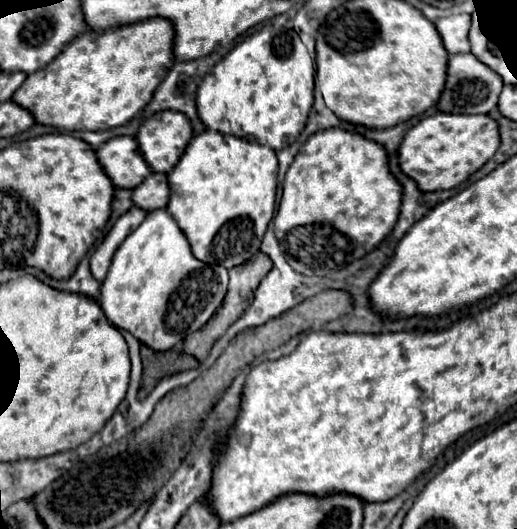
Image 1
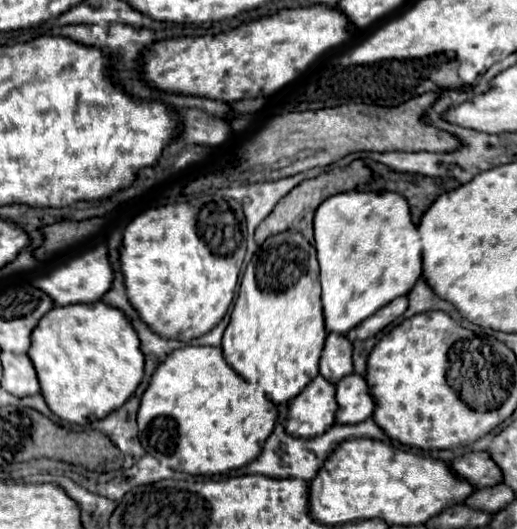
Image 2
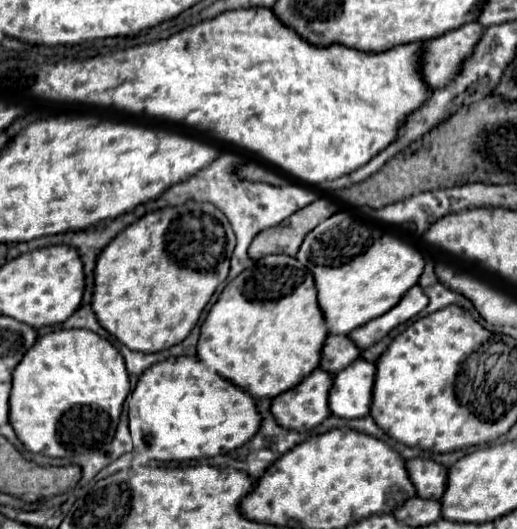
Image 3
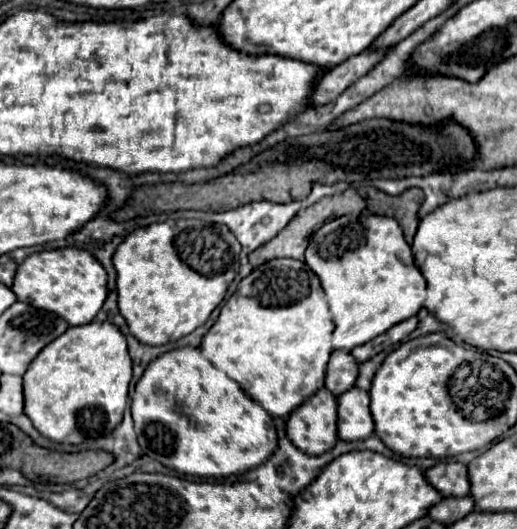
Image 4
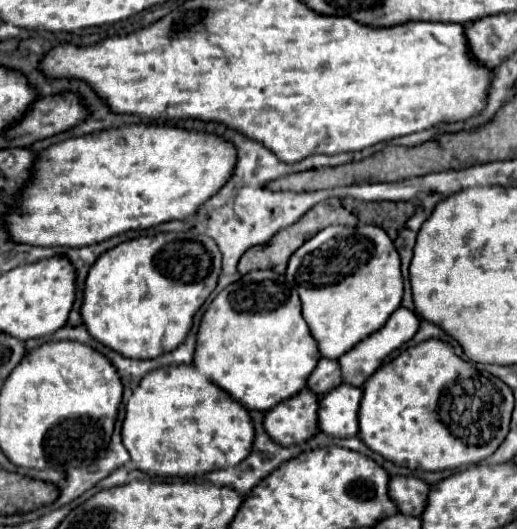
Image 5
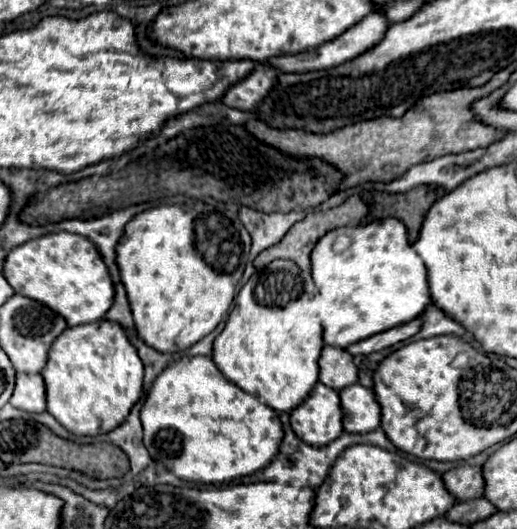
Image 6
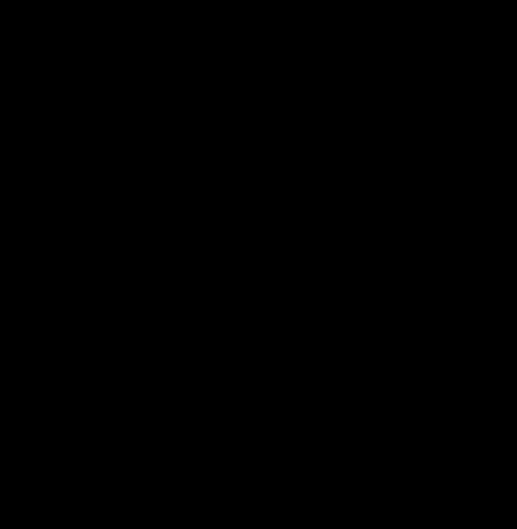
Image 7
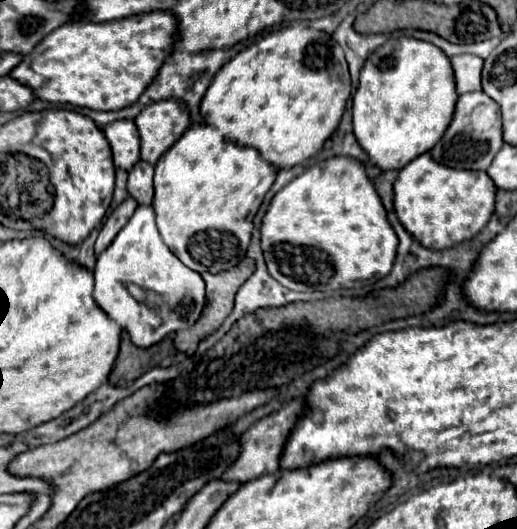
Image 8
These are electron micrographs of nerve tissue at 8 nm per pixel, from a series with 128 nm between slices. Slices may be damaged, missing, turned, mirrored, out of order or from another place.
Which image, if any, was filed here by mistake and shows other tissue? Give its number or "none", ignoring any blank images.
none

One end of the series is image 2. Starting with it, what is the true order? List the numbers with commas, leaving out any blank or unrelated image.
2, 6, 8, 4, 1, 3, 5

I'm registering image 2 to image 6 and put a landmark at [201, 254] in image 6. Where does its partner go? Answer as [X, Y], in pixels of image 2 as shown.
[199, 243]

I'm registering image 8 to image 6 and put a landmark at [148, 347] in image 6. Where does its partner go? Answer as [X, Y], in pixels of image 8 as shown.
[352, 157]

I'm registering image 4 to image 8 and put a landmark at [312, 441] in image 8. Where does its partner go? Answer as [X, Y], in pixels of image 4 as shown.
[255, 83]

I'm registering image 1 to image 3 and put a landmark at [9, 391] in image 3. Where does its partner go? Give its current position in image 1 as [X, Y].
[451, 44]

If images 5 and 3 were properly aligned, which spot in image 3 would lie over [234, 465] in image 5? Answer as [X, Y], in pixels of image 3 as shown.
[232, 451]

